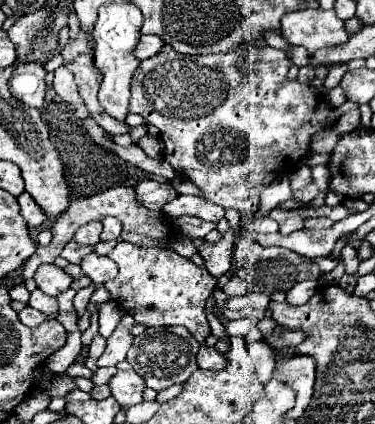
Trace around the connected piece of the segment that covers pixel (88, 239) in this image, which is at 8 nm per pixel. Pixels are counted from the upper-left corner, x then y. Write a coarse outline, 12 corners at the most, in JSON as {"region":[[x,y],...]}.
{"region":[[90,221],[74,233],[80,245],[96,245],[102,221]]}

